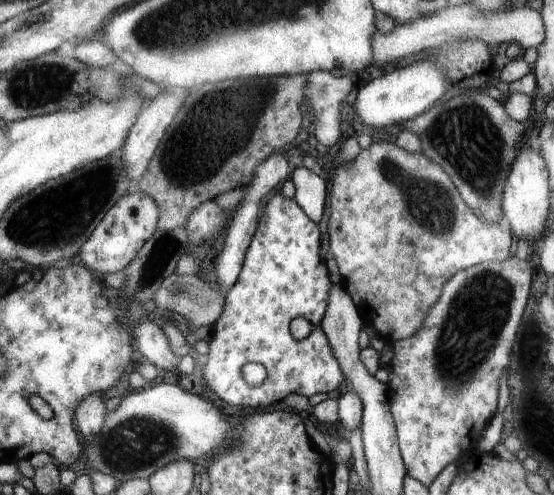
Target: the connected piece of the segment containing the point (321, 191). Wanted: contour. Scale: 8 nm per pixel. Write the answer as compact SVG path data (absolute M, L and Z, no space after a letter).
M305 167L295 168L290 178L294 184L294 201L311 220L319 222L325 208L327 194L327 179L318 175L315 170Z

